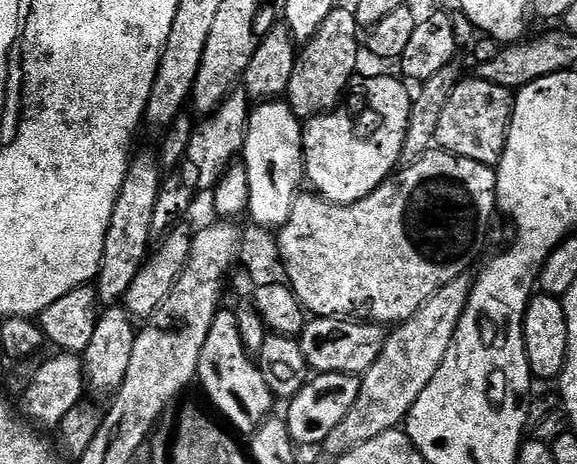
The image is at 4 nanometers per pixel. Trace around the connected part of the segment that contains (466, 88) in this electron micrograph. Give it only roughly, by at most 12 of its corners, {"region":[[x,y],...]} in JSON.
{"region":[[475,76],[457,82],[435,145],[494,168],[514,94]]}

